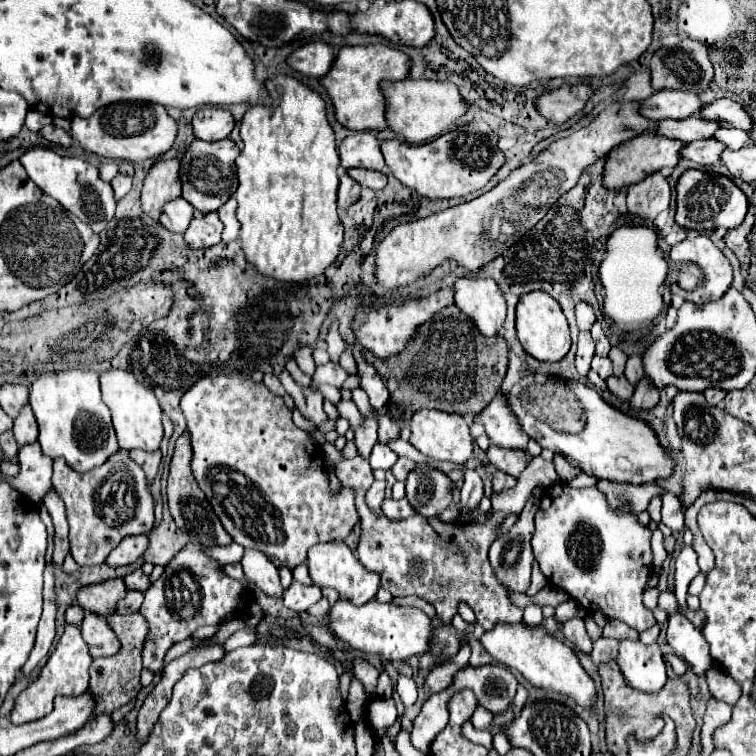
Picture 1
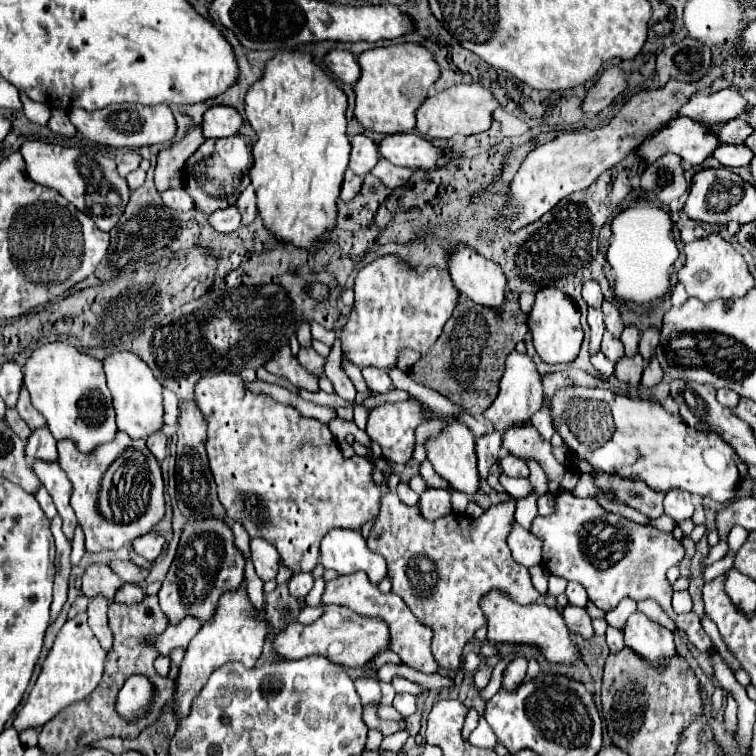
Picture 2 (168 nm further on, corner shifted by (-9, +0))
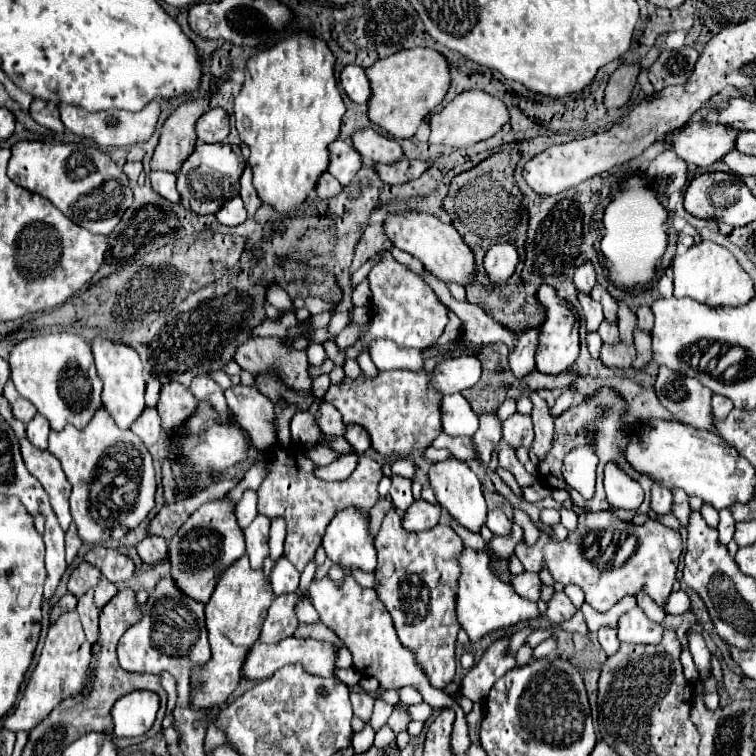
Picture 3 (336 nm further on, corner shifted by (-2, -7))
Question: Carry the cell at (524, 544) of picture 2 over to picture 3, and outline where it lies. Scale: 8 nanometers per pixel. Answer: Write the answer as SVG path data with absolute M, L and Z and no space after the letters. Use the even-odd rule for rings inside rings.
M492 510L492 512L488 512L486 526L488 526L496 536L510 536L512 520L506 518L506 514L504 514L502 510Z

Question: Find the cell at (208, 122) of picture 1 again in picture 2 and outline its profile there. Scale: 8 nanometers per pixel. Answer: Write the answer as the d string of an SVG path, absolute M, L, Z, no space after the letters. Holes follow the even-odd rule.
M213 105L203 115L203 137L231 137L239 131L243 119L237 109L227 105Z

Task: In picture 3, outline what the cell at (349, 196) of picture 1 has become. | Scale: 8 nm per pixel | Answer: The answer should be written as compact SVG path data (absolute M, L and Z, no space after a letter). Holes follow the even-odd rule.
M322 174L322 178L318 180L318 188L316 188L316 194L318 198L334 198L338 196L340 192L344 190L344 186L332 176L332 174Z

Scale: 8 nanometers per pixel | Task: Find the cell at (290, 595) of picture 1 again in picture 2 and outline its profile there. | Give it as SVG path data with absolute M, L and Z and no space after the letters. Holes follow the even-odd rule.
M295 573L289 581L287 581L287 585L289 585L289 593L295 597L295 599L305 599L307 597L307 593L311 591L311 587L313 587L313 575L311 573Z

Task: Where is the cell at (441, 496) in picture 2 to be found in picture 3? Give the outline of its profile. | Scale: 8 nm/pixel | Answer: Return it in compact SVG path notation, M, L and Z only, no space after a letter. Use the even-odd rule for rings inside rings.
M414 500L414 504L404 512L402 526L410 532L422 532L430 530L438 524L440 520L440 506L430 504L426 500Z

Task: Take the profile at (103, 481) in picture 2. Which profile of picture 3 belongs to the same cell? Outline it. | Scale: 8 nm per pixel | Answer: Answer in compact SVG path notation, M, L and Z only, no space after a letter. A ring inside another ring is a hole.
M104 408L96 412L82 432L74 426L66 426L60 432L52 430L48 450L60 460L62 470L72 484L70 512L84 544L94 546L110 540L116 526L136 530L154 508L156 480L152 456L144 442L134 436L134 432L120 430Z

